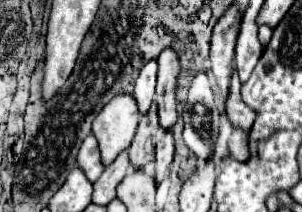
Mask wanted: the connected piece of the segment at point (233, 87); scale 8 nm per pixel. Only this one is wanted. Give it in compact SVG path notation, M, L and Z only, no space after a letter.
M235 71L230 81L230 98L225 104L225 112L228 112L228 120L232 122L232 126L240 126L246 132L250 132L250 128L256 120L256 112L244 104L240 88L241 82L238 73Z

